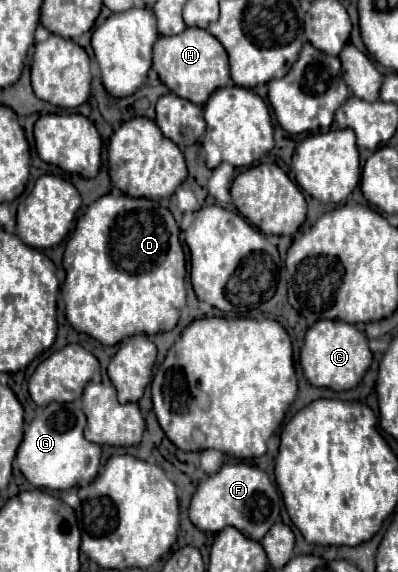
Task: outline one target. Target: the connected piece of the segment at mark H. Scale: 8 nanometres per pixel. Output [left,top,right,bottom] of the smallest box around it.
[154,27,230,105]

